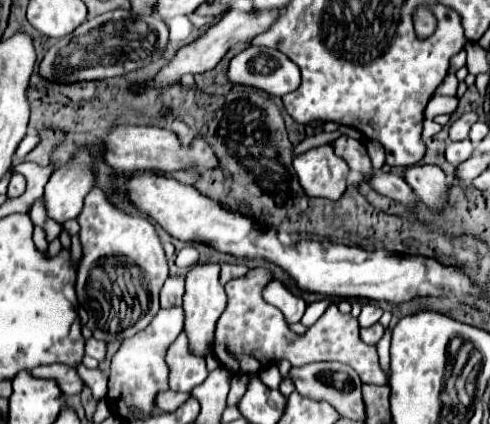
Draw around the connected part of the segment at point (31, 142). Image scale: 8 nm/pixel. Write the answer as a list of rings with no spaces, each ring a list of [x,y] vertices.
[[[28,133],[28,135],[22,139],[22,143],[18,145],[16,155],[18,155],[20,159],[22,159],[22,157],[26,157],[26,155],[28,155],[28,153],[38,145],[38,143],[40,143],[40,137],[38,137],[38,135],[30,135],[30,133]]]

